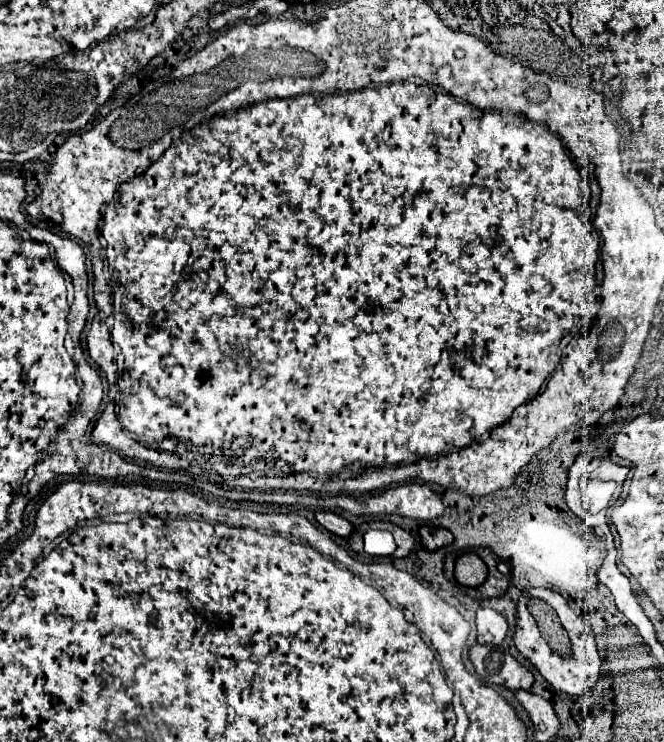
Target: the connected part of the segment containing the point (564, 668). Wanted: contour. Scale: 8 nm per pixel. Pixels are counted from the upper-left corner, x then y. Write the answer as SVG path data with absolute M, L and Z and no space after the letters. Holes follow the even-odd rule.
M527 589L527 593L523 593L519 597L519 603L517 603L515 647L519 649L519 653L523 657L527 657L537 667L537 671L545 677L545 681L551 683L551 687L557 689L557 691L561 691L561 693L567 693L567 695L583 695L585 689L587 687L593 687L599 681L599 677L601 677L601 657L597 653L591 627L567 605L567 601L565 601L563 595L559 595L559 593L551 591L551 589ZM531 599L541 599L541 601L549 603L557 611L560 623L567 631L571 643L573 643L573 659L563 659L561 655L557 655L555 651L549 649L549 645L541 637L541 631L539 631L539 627L535 623L535 617L531 615L531 611L527 607L527 603Z

